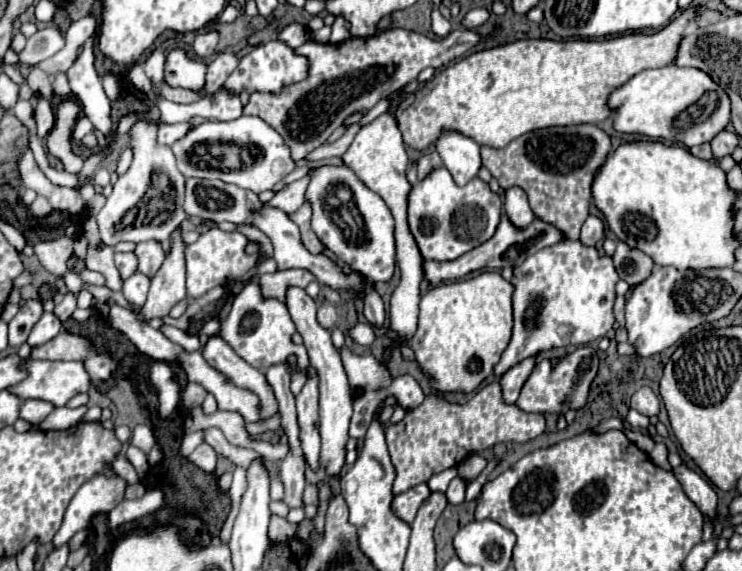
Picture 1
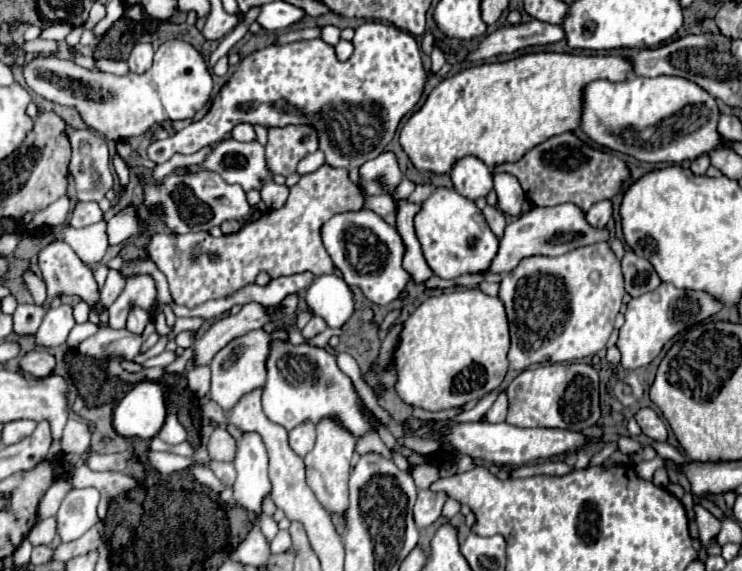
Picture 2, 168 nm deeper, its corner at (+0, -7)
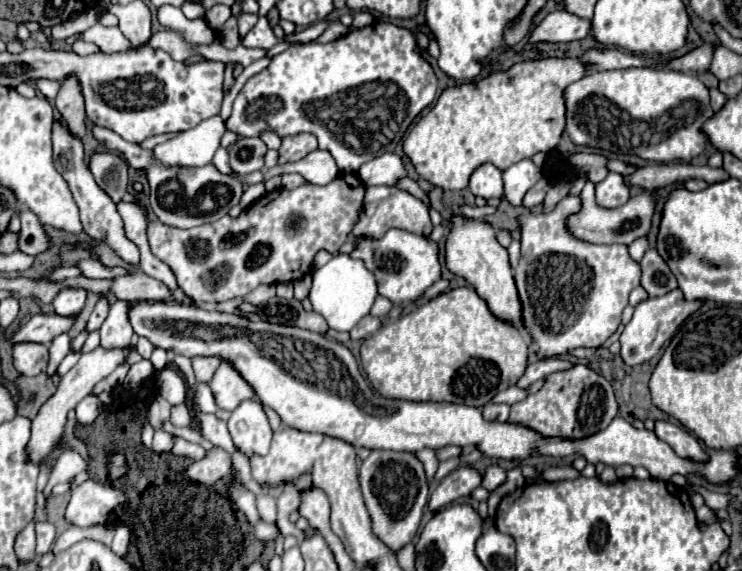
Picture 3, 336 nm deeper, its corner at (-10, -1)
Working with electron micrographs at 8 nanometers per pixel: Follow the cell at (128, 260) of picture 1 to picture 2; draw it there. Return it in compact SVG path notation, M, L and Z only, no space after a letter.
M108 271L108 279L106 279L104 287L100 289L100 299L98 299L98 303L92 307L92 311L94 311L96 315L100 315L102 309L108 309L108 307L116 301L116 297L118 297L118 293L122 291L124 283L126 283L126 279L124 279L118 271Z

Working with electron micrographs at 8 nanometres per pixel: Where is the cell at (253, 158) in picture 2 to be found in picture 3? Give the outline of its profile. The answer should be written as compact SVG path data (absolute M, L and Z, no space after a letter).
M238 137L236 143L228 147L230 167L236 175L248 175L264 167L266 145L260 137Z

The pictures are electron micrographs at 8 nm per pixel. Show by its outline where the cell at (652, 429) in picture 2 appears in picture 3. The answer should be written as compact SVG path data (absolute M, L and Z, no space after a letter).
M656 421L656 429L654 433L666 441L680 457L690 457L690 459L706 459L704 449L700 447L698 439L694 435L690 435L688 431L684 431L680 425L668 423L668 421Z

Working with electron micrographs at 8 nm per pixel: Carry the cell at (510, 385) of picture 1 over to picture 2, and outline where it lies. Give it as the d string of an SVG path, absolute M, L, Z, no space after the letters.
M500 393L500 397L496 399L496 403L486 411L486 421L488 423L502 423L506 421L506 409L508 409L508 399L506 393Z

